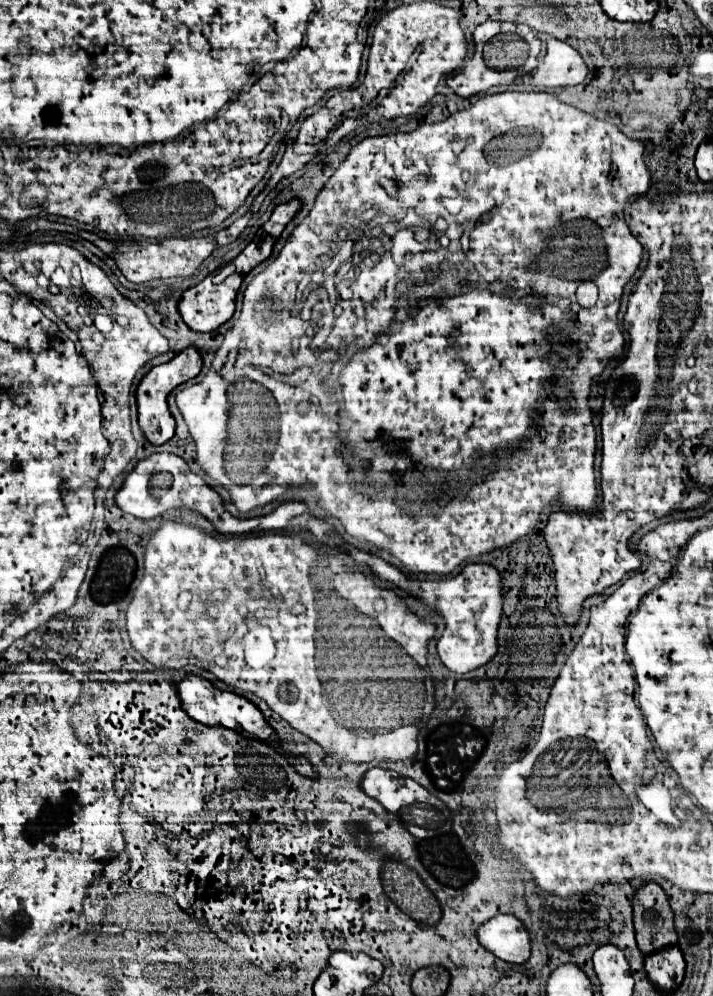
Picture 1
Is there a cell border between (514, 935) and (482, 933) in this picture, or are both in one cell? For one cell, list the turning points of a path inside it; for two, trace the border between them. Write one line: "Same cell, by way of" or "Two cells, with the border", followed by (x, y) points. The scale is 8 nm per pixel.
Same cell, by way of (499, 940)

